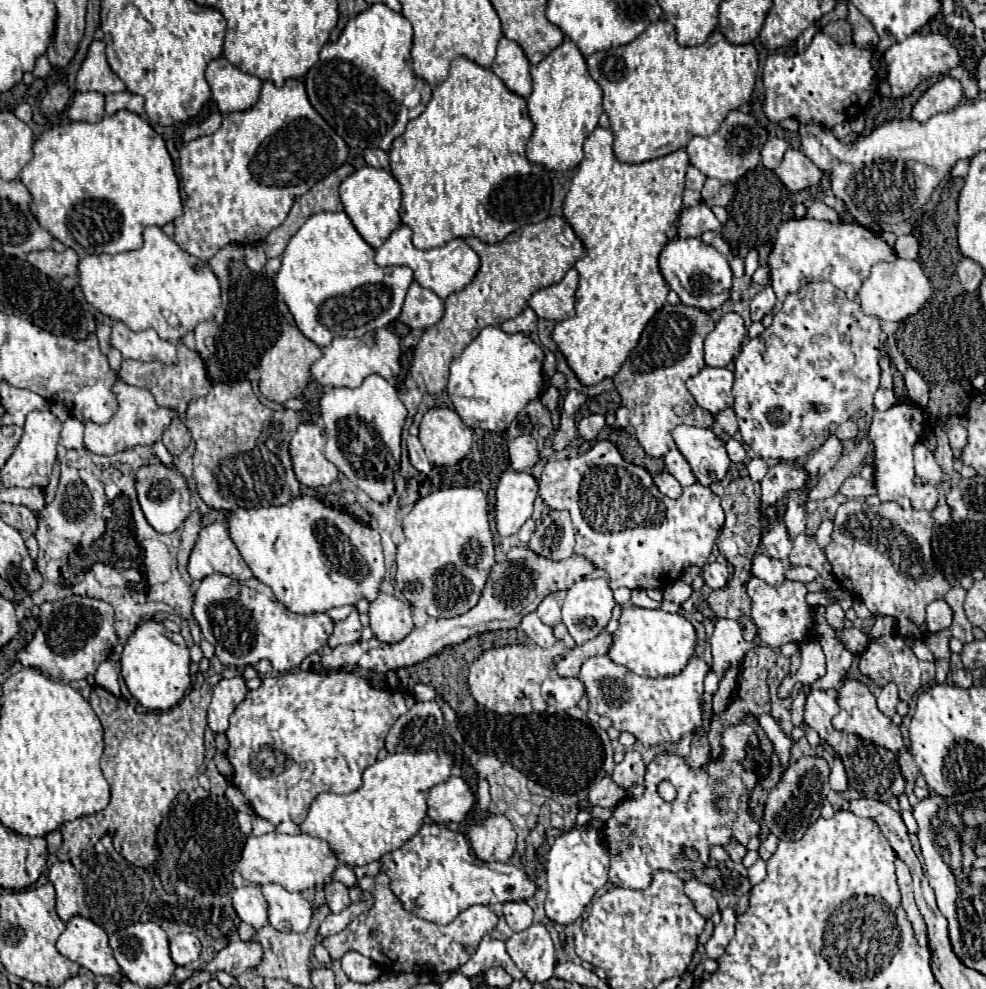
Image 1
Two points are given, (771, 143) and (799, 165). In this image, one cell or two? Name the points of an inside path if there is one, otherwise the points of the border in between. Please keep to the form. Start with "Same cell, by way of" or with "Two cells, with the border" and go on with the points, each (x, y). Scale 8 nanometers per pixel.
Two cells, with the border (774, 171), (782, 163), (784, 154), (786, 153), (786, 150), (789, 147)

